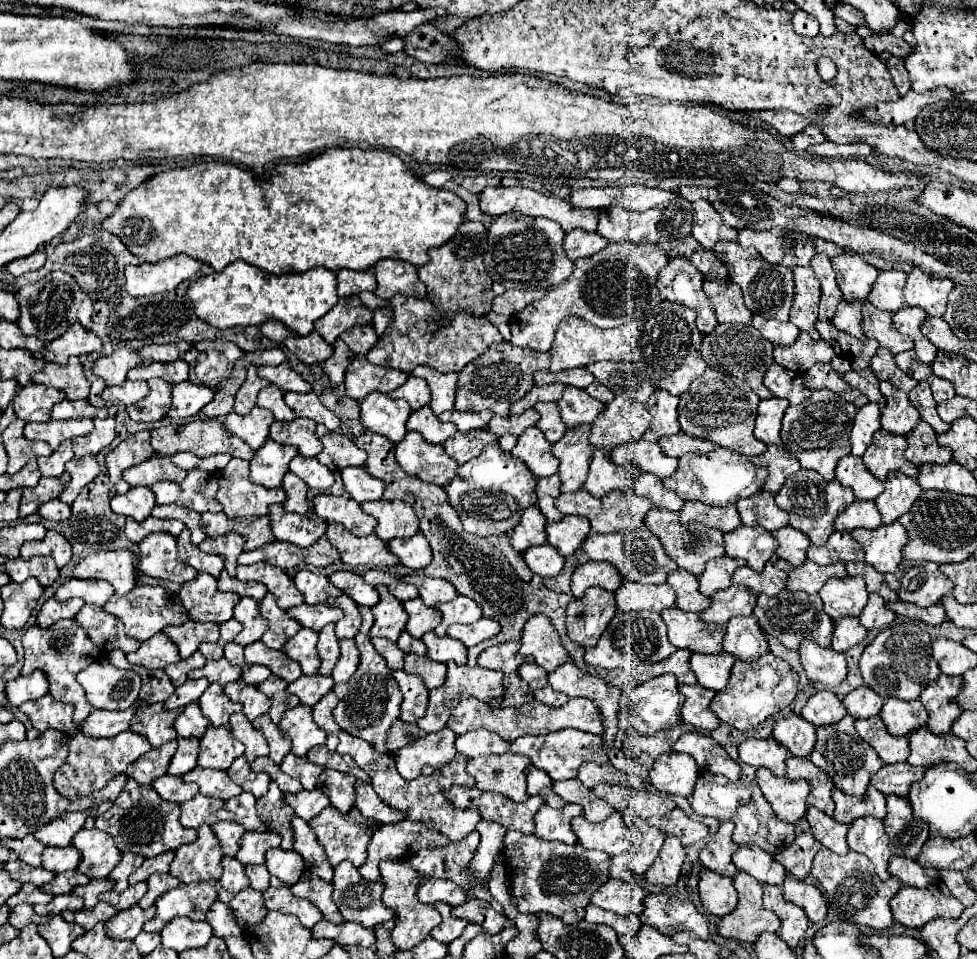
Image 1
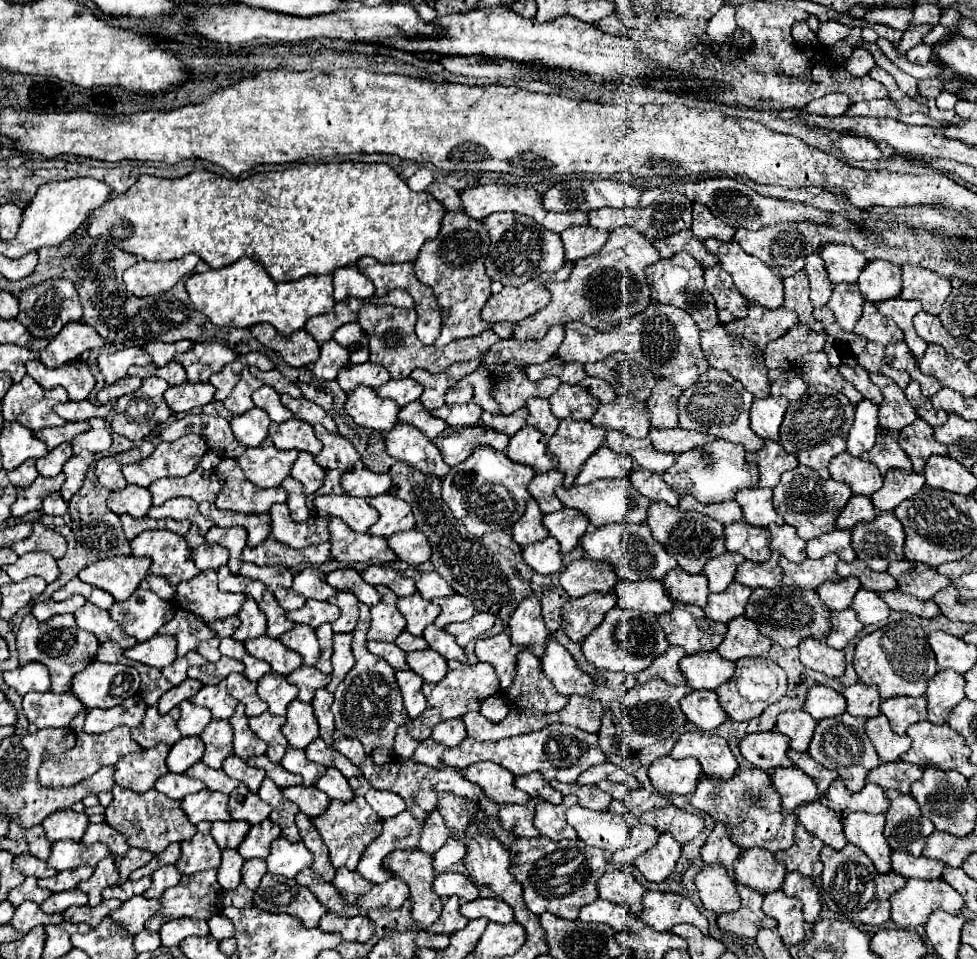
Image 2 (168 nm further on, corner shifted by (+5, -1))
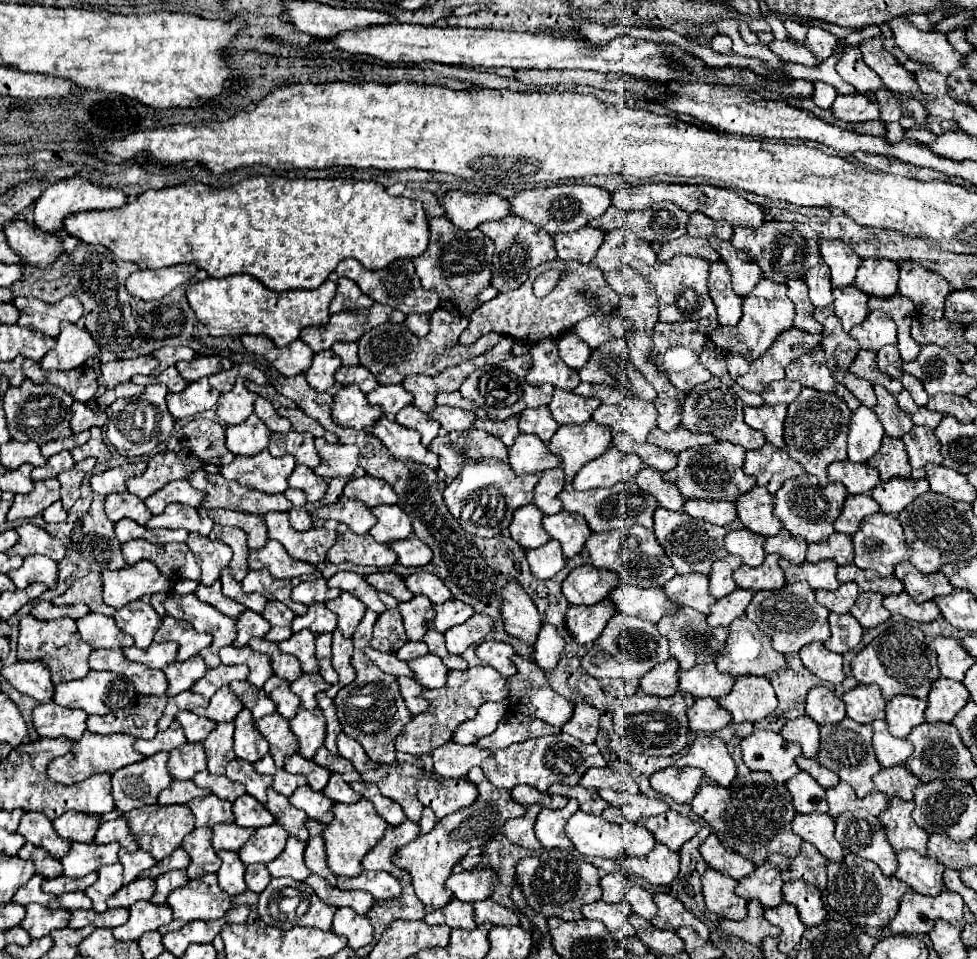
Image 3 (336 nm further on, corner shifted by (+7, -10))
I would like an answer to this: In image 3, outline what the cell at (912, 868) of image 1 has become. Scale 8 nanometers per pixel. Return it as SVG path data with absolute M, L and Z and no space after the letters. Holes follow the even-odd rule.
M914 850L898 852L896 876L902 882L906 882L912 890L926 896L938 896L944 888L942 874L944 874L944 866L938 864L938 860L930 856L922 856Z

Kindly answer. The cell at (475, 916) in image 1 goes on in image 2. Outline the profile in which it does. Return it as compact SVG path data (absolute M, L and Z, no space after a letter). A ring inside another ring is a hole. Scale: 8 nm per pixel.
M478 897L478 899L470 901L470 903L464 903L460 907L460 915L464 915L466 919L486 917L486 919L490 919L494 923L502 923L502 925L512 923L512 919L514 919L512 909L504 901L500 901L496 897L492 897L492 899L480 899Z

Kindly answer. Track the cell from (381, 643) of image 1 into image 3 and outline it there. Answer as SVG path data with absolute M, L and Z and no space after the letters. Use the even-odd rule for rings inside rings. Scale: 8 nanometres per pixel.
M370 646L364 648L364 654L366 654L382 672L388 672L388 674L392 674L392 676L396 676L396 678L398 678L398 676L414 676L414 672L408 668L408 664L402 662L402 660L398 660L396 654L384 654L384 652L378 652L378 650L370 648Z

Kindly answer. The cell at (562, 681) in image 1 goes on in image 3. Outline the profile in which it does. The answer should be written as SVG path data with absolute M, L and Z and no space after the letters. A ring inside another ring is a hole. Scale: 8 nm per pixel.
M542 624L538 638L534 642L536 664L544 670L552 670L558 664L562 650L564 650L564 640L556 632L556 628L552 624Z

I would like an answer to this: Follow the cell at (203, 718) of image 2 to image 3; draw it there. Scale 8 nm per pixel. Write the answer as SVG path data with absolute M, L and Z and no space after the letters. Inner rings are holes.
M178 712L176 720L184 728L184 734L186 734L188 742L202 742L216 728L214 720L200 718L194 712Z

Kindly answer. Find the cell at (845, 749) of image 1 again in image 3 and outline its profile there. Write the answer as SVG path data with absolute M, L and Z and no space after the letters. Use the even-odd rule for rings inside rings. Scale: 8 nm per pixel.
M844 718L838 724L826 724L820 728L820 752L818 752L818 762L830 768L856 790L858 798L868 796L874 790L872 776L880 770L880 764L874 758L872 750L872 726L858 724L850 718Z

